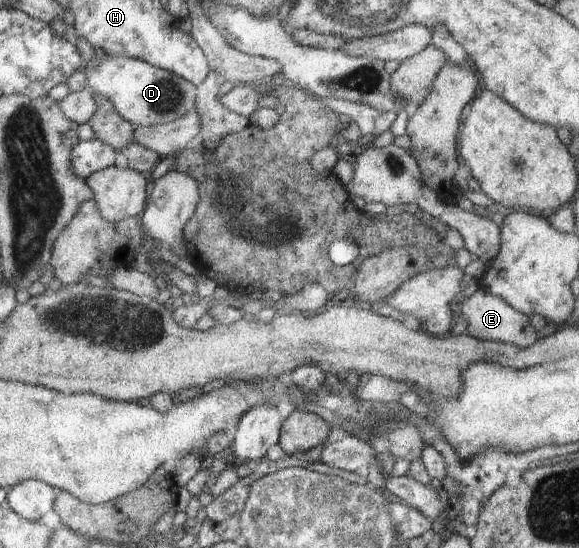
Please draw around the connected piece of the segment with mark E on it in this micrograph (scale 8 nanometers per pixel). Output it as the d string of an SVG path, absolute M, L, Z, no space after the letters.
M476 290L469 297L460 297L460 302L461 319L466 323L467 335L480 340L514 345L518 348L528 348L537 338L537 332L529 325L528 316L515 311L497 296L487 294L483 290Z

